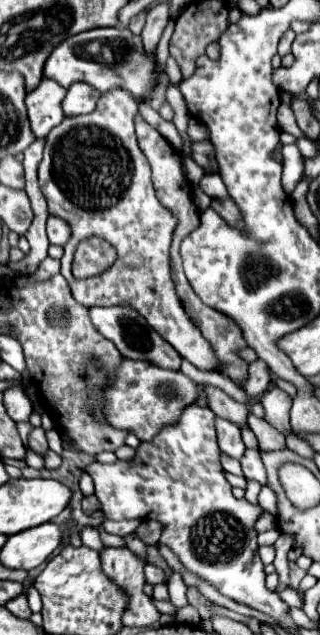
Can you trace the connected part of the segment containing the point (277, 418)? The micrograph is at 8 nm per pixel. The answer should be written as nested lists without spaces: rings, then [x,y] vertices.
[[[271,389],[269,395],[263,397],[261,405],[265,407],[265,419],[281,433],[291,433],[289,427],[289,409],[291,409],[291,397],[283,389]]]

